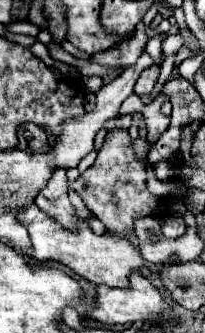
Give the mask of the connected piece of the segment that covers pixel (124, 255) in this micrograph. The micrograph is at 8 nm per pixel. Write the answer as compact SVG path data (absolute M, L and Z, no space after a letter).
M35 204L23 208L19 212L19 222L29 232L31 238L31 250L29 256L35 260L51 260L61 262L67 268L71 268L77 276L93 282L93 284L105 284L109 288L123 288L129 286L129 274L139 272L143 266L143 256L139 248L135 248L127 238L117 238L111 234L97 236L89 228L87 222L79 220L75 230L63 228L55 218L43 214Z

